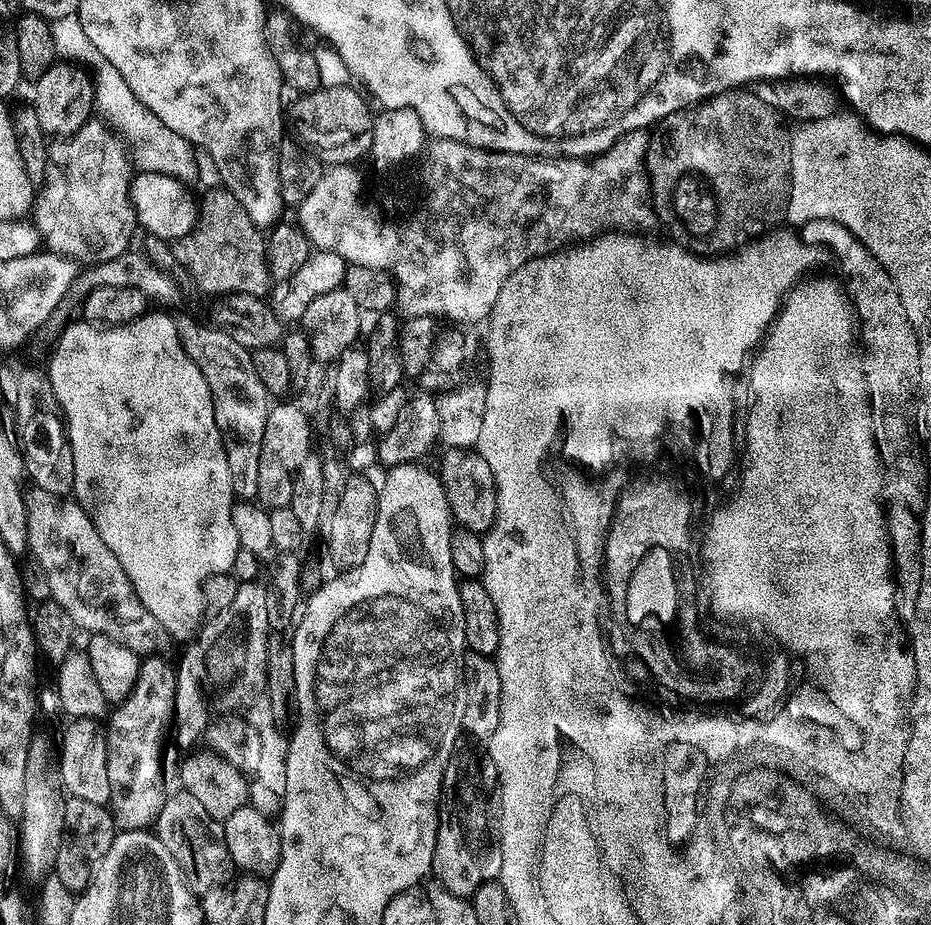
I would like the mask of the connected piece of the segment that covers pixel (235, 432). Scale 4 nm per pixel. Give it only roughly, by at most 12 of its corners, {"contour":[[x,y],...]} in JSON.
{"contour":[[155,300],[210,387],[232,491],[255,499],[270,397],[252,352]]}

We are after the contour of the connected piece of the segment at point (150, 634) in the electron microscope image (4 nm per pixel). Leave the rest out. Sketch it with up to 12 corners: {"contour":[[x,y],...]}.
{"contour":[[25,491],[28,546],[77,629],[141,658],[168,631],[75,499]]}

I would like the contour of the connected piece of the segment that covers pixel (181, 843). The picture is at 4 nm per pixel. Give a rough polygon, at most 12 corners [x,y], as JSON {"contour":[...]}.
{"contour":[[183,790],[154,834],[193,892],[233,879],[224,825]]}

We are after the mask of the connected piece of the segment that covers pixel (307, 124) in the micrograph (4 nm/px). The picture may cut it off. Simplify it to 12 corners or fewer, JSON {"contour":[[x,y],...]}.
{"contour":[[352,88],[300,95],[287,109],[301,145],[344,148],[372,130]]}

